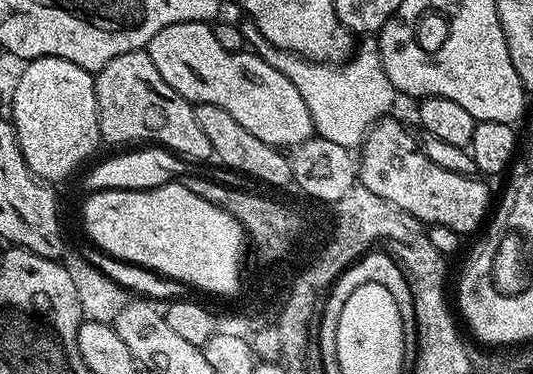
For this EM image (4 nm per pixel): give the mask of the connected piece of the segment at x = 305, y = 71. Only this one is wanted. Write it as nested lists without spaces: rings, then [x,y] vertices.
[[[243,16],[241,20],[238,26],[247,46],[278,70],[278,73],[282,73],[298,90],[310,112],[313,130],[319,138],[349,149],[359,148],[369,129],[380,119],[378,117],[388,112],[395,99],[398,99],[398,93],[382,66],[379,44],[375,40],[363,40],[363,44],[357,46],[354,56],[343,63],[331,64],[278,49],[272,42],[266,41],[251,18]]]

